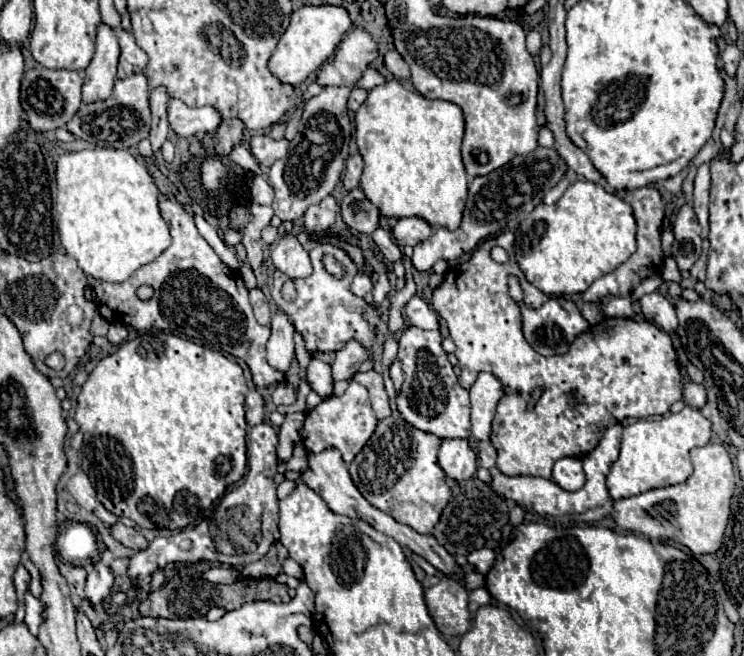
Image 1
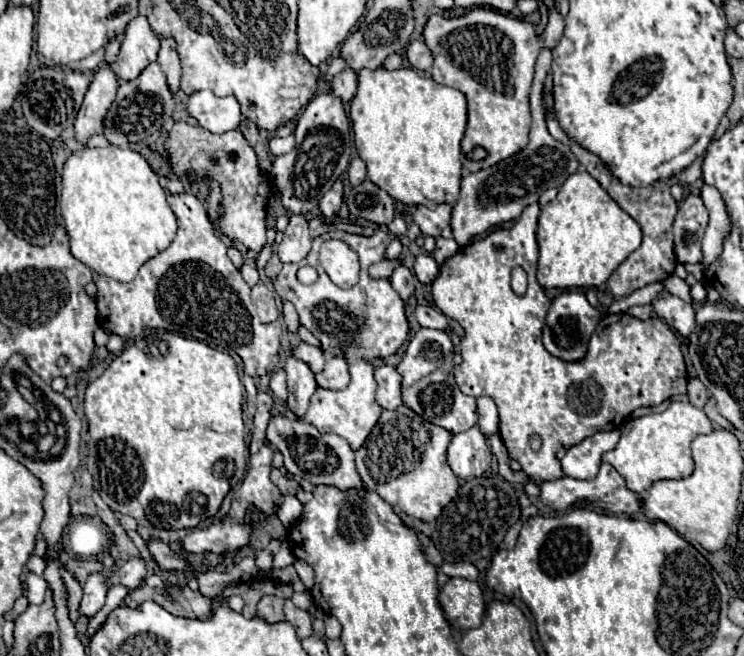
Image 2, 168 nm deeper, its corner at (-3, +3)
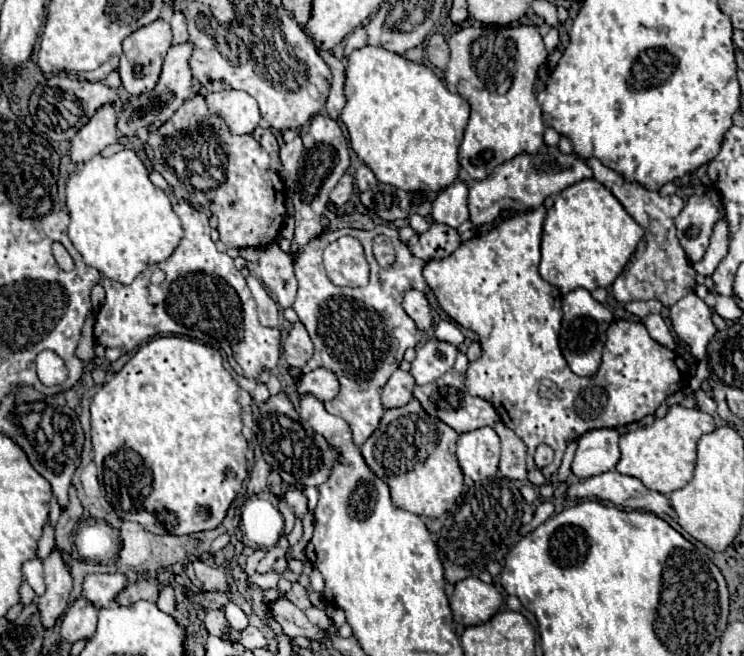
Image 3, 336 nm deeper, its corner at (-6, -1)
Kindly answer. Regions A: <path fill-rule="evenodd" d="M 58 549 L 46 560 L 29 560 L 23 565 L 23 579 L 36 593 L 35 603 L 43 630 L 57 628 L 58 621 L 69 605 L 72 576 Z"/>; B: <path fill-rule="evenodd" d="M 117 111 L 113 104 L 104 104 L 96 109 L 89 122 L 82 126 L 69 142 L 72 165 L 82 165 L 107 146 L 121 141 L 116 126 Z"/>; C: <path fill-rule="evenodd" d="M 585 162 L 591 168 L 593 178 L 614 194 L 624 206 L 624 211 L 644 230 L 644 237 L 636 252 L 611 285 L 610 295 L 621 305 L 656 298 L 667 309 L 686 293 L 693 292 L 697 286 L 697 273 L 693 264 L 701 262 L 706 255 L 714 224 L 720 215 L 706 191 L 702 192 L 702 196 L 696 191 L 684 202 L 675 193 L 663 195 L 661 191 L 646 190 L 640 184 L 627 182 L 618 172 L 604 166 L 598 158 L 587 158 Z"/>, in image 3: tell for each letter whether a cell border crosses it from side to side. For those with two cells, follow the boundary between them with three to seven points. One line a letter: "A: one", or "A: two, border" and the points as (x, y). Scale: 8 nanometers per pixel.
A: two, border (43, 561), (44, 591), (41, 595), (36, 596)
B: one
C: two, border (685, 202), (674, 220), (674, 227), (679, 245), (685, 253), (686, 259), (692, 265)

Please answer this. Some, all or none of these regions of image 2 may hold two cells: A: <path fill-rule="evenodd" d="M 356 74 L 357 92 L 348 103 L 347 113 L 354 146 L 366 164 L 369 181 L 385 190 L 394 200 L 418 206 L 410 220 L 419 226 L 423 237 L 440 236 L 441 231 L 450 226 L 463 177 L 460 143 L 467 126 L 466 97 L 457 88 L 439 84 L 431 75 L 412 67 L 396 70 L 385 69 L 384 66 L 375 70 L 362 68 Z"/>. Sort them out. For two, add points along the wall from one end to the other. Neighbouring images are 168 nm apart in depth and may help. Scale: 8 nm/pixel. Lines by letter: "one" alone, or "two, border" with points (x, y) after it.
A: two, border (417, 205), (434, 207), (444, 202), (452, 205)

